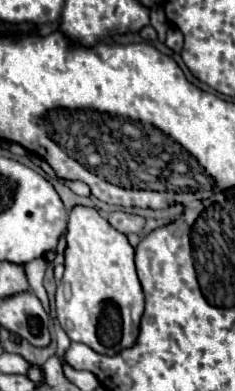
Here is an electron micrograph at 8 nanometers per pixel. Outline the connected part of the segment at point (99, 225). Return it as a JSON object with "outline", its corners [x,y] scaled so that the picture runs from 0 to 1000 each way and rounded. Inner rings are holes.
{"outline":[[[319,529],[285,570],[277,703],[243,734],[243,816],[302,872],[362,877],[430,908],[498,908],[566,887],[617,790],[574,693],[574,637],[413,535]]]}

